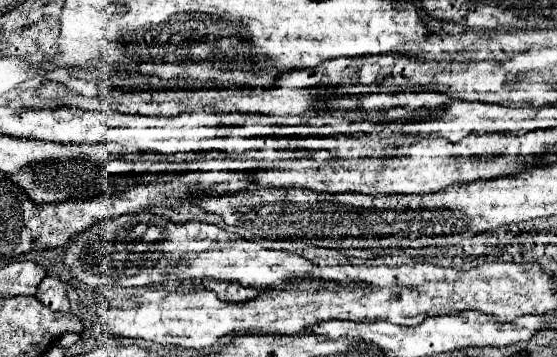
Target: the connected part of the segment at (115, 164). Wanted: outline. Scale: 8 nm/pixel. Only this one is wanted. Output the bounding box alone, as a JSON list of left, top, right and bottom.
[103,156,133,175]

